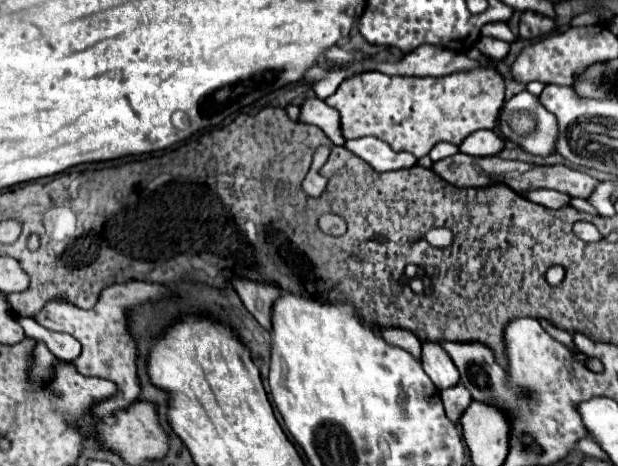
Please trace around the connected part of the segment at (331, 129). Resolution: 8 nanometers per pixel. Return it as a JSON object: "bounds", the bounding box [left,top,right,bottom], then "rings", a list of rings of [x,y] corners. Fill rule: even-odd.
{"bounds":[300,98,346,146],"rings":[[[310,98],[302,104],[302,112],[300,112],[300,122],[304,124],[314,124],[318,128],[322,128],[322,132],[336,144],[336,146],[344,146],[346,138],[342,136],[342,128],[340,128],[340,114],[334,112],[332,106],[328,106],[324,100],[320,98]]]}

